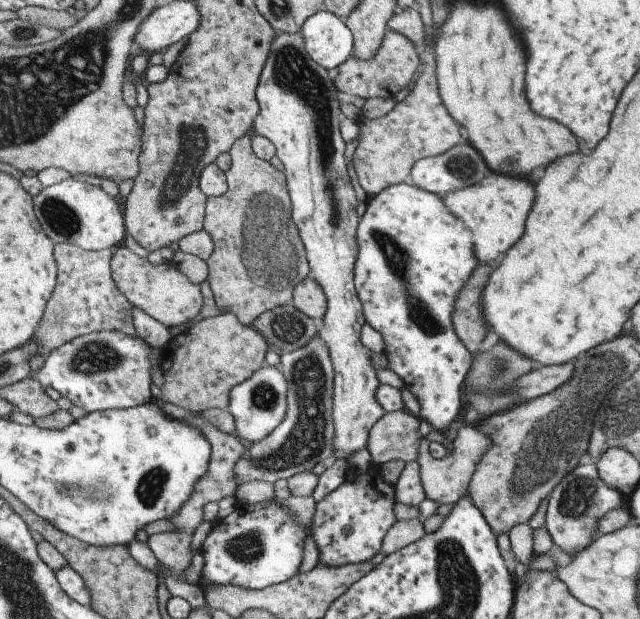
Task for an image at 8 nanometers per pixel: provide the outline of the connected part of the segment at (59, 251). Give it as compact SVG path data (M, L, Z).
M68 243L55 245L55 257L59 266L58 286L54 295L47 304L47 310L43 316L43 322L39 326L36 340L41 346L41 354L48 355L57 348L63 347L67 342L88 333L102 331L120 331L127 335L136 335L133 302L120 290L113 277L111 262L115 255L115 249L106 248L101 251L89 251L85 248Z

